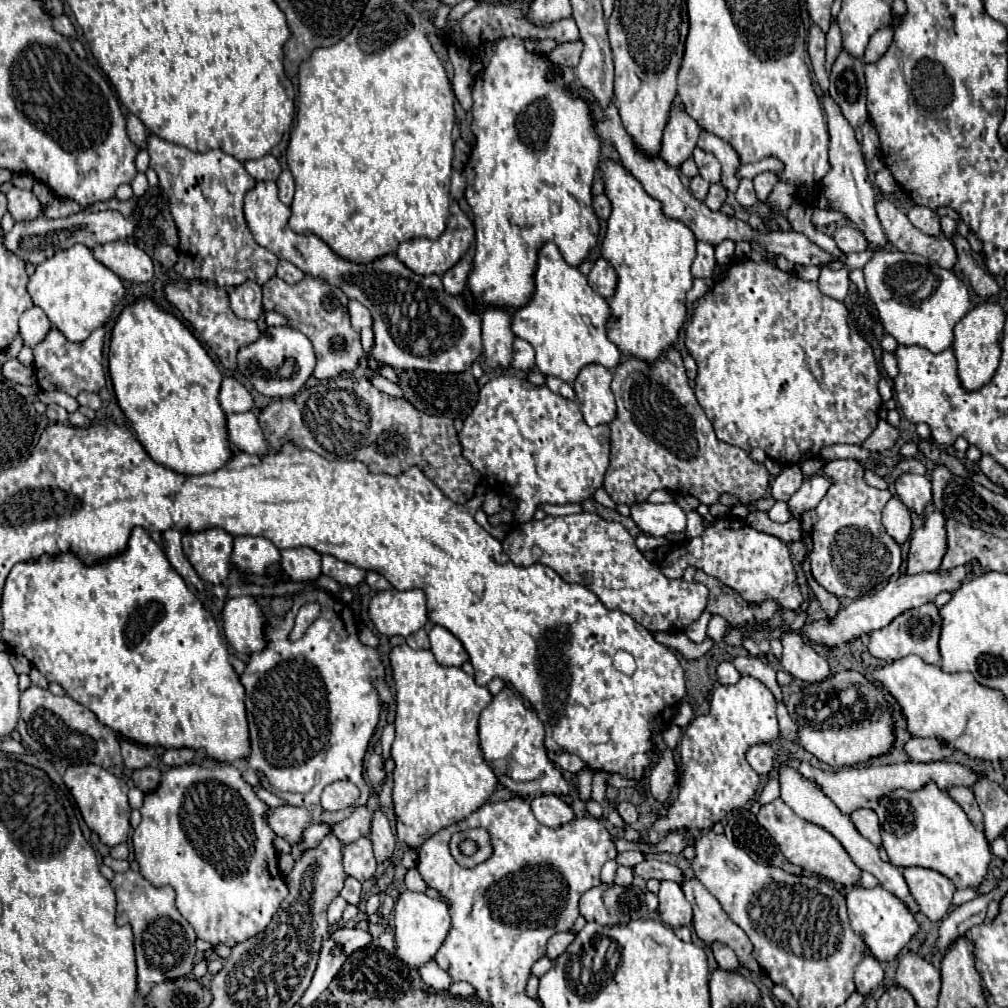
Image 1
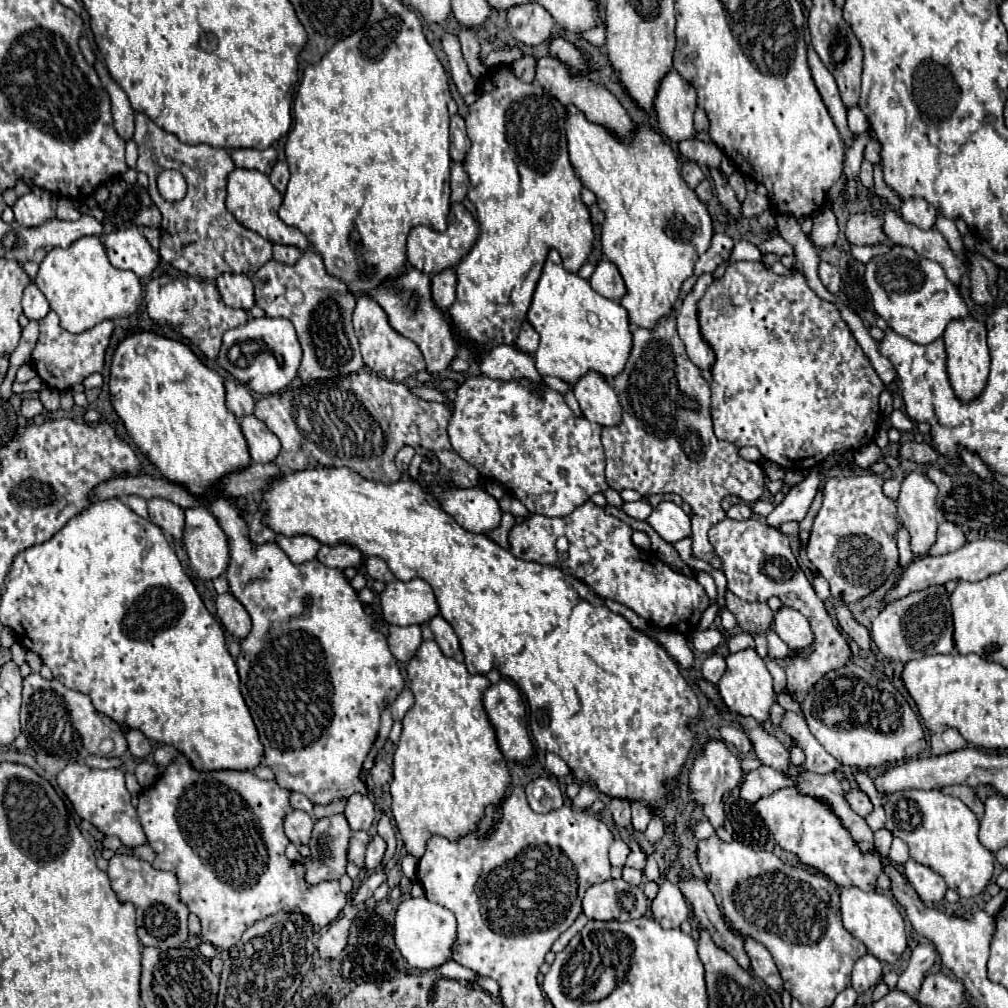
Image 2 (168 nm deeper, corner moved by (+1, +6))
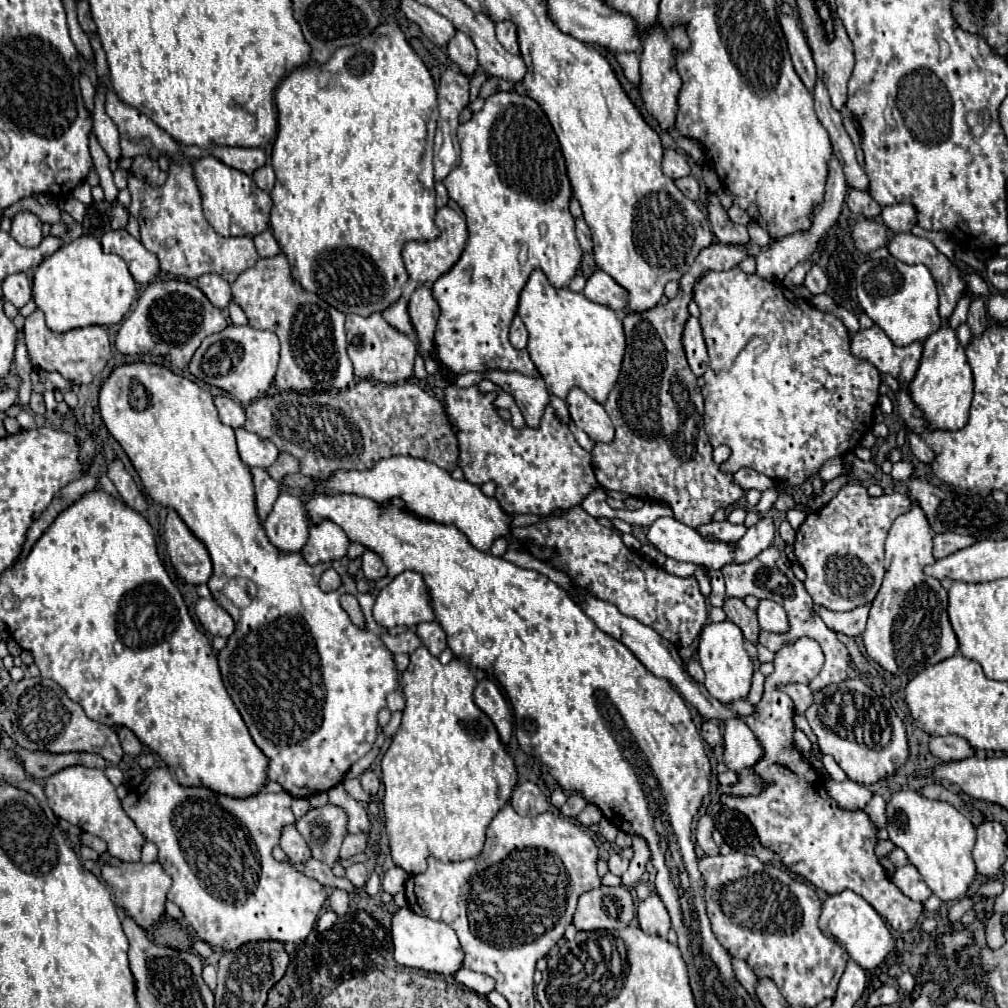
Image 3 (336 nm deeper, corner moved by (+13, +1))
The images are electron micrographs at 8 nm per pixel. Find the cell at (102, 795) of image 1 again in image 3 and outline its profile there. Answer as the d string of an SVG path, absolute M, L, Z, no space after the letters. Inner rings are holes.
M83 765L63 769L49 777L49 781L45 783L45 795L49 807L57 817L77 825L81 831L93 833L99 839L103 839L111 857L117 857L119 861L139 861L145 837L123 811L113 783L105 777L101 769L89 769Z

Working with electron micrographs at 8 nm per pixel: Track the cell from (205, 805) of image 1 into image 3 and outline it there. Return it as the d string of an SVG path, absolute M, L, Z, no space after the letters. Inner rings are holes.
M157 767L147 773L139 787L127 793L123 809L135 821L143 837L157 845L157 861L165 865L165 871L173 877L173 887L169 889L167 899L183 911L183 919L205 943L221 947L223 951L233 951L253 941L303 941L315 927L319 911L327 899L327 893L319 881L305 877L291 863L275 861L271 855L273 847L279 845L283 827L295 823L291 799L293 797L287 791L233 799L207 787L183 787L173 779L169 769Z

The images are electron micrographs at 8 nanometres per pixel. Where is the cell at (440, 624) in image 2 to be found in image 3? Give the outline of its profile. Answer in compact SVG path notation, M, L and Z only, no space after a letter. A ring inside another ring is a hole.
M437 621L419 623L419 625L417 625L417 635L419 635L421 643L423 643L435 657L447 647L445 631L443 631L443 627L441 627Z

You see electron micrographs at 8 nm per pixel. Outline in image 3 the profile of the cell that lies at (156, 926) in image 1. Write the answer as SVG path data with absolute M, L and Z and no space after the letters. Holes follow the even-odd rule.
M159 861L153 863L119 863L119 865L105 865L101 871L105 883L115 893L115 901L119 907L125 909L143 929L153 925L165 913L165 895L171 889L171 877L163 869Z

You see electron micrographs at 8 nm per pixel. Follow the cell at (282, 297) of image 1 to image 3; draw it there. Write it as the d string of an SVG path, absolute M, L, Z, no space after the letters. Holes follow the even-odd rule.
M283 253L259 259L231 283L233 301L245 311L249 325L273 331L281 343L281 361L273 383L281 391L347 389L353 381L353 365L345 351L345 315L325 305L321 297L297 285Z

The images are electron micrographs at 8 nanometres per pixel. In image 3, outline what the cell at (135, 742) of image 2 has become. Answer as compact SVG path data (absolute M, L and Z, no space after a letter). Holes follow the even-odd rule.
M119 727L117 733L119 733L119 737L121 737L121 745L123 745L123 751L125 751L127 755L137 757L137 755L143 751L141 741L135 737L135 733L133 733L131 729L127 729L127 727Z

